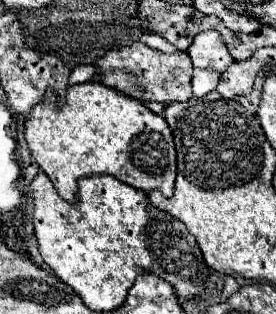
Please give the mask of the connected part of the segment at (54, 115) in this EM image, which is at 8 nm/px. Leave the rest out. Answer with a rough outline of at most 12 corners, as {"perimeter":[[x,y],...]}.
{"perimeter":[[96,82],[50,88],[26,118],[66,202],[110,174],[172,198],[168,122]]}

